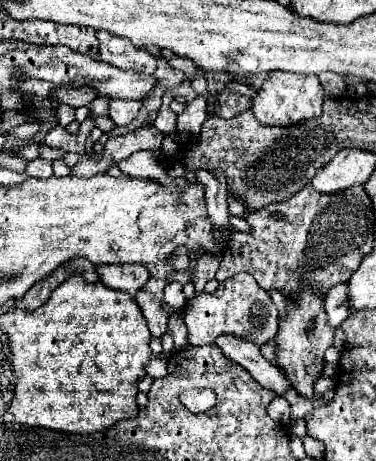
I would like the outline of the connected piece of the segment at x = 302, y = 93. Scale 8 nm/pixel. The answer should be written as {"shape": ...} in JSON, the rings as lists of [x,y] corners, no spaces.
{"shape":[[[271,72],[269,80],[261,86],[259,94],[253,98],[253,114],[265,126],[295,126],[309,118],[319,118],[323,112],[325,92],[314,74],[293,72]]]}

